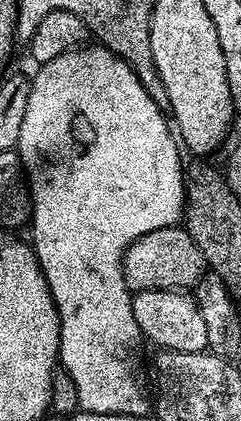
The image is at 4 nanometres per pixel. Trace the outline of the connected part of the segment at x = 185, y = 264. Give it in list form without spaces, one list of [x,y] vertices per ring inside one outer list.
[[[183,225],[153,229],[153,233],[133,241],[123,254],[123,276],[132,292],[149,289],[191,289],[204,274],[205,264],[201,249],[197,249],[197,241],[193,241],[193,237]]]

